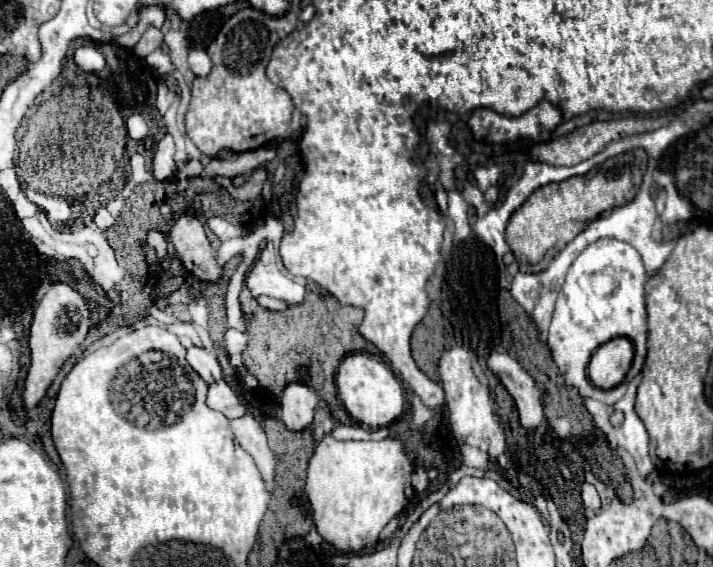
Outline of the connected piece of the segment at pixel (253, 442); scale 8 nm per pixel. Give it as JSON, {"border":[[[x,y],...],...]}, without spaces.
{"border":[[[246,414],[238,420],[232,420],[230,426],[232,426],[240,446],[254,458],[264,482],[272,482],[274,470],[276,470],[276,460],[274,460],[274,454],[270,452],[270,448],[266,444],[266,434],[264,434],[262,424],[256,422],[254,416]]]}

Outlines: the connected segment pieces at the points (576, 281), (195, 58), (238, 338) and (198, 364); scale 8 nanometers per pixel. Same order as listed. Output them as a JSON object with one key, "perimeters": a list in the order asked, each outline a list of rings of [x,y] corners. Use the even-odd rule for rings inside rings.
{"perimeters":[[[[602,238],[590,244],[570,266],[566,282],[556,300],[548,346],[566,384],[578,388],[580,396],[614,404],[624,396],[628,382],[640,372],[647,354],[647,311],[644,304],[646,278],[648,274],[640,254],[628,242],[614,238]],[[618,336],[632,338],[636,350],[634,364],[624,382],[610,390],[600,390],[588,380],[588,360],[600,344]]],[[[190,50],[188,62],[190,62],[190,68],[192,68],[194,76],[208,78],[208,74],[212,70],[212,64],[210,64],[210,58],[208,58],[208,54],[204,50]]],[[[228,330],[226,332],[226,352],[230,358],[238,356],[244,348],[246,348],[246,334],[238,332],[238,330]]],[[[192,346],[192,348],[188,348],[186,358],[188,358],[190,366],[202,376],[204,382],[214,384],[214,382],[224,378],[222,376],[222,368],[220,368],[220,364],[218,364],[218,360],[216,360],[216,356],[212,352],[206,352],[204,348]]]]}

